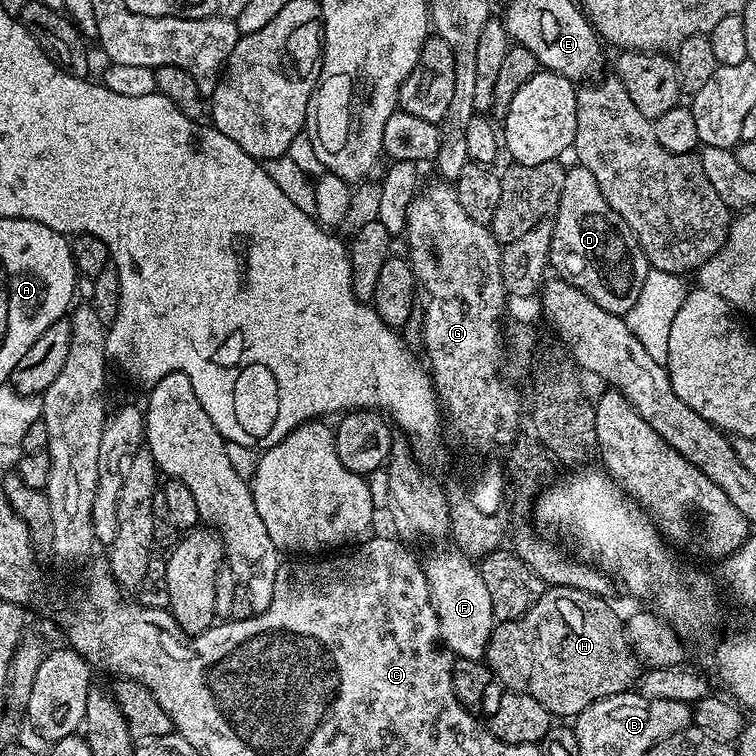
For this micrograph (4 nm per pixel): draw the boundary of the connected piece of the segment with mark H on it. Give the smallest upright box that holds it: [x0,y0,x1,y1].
[486,586,638,718]

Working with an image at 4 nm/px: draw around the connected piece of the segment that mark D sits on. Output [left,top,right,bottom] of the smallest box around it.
[548,166,648,317]

